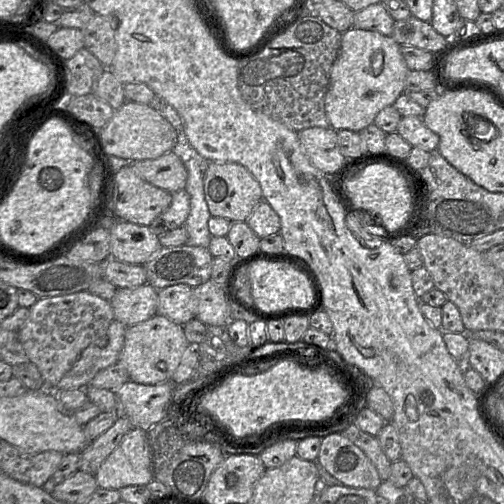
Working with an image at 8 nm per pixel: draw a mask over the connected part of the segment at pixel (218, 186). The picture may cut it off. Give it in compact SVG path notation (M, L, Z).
M209 162L203 179L205 200L212 217L222 217L231 222L246 222L255 207L263 201L258 181L242 165L233 162Z

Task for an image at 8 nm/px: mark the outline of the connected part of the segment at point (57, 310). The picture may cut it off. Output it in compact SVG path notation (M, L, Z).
M88 290L72 294L38 298L30 308L30 315L17 331L18 340L29 358L39 369L45 388L54 391L64 375L90 345L105 347L108 328L115 320L110 301L91 294Z

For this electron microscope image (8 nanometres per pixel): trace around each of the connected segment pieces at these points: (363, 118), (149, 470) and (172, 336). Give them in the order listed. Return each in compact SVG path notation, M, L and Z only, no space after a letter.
M354 27L343 32L324 98L324 109L330 127L335 131L360 132L372 124L383 108L393 105L404 93L408 72L400 45L391 36Z
M140 428L129 431L101 464L95 478L98 487L107 490L150 483L154 474L147 432Z
M157 313L146 321L127 327L119 362L122 363L127 370L131 381L143 385L161 384L171 380L173 373L180 364L183 354L190 347L191 345L186 339L183 326Z

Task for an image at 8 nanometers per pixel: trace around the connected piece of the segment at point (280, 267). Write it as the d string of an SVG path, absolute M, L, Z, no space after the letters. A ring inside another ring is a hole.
M254 262L249 266L249 290L254 303L267 312L287 307L309 307L314 301L314 292L307 277L286 262Z

